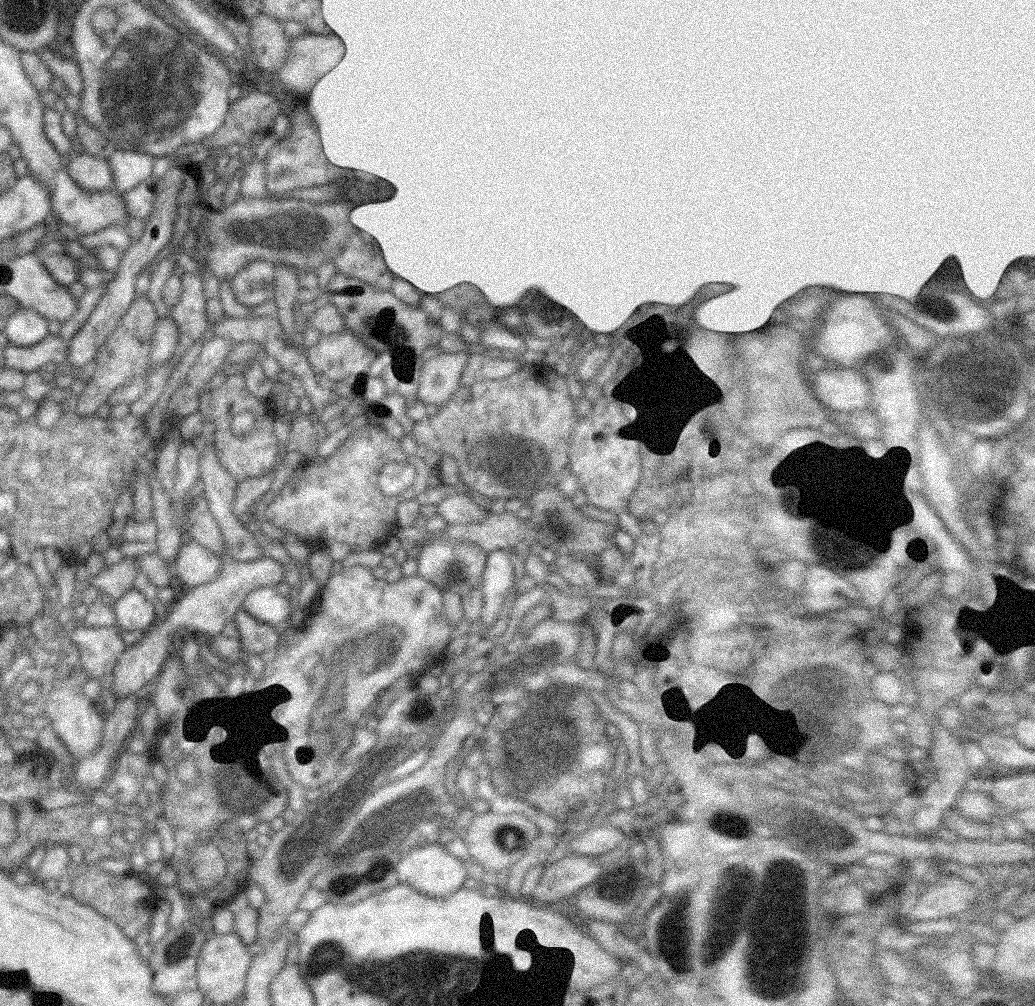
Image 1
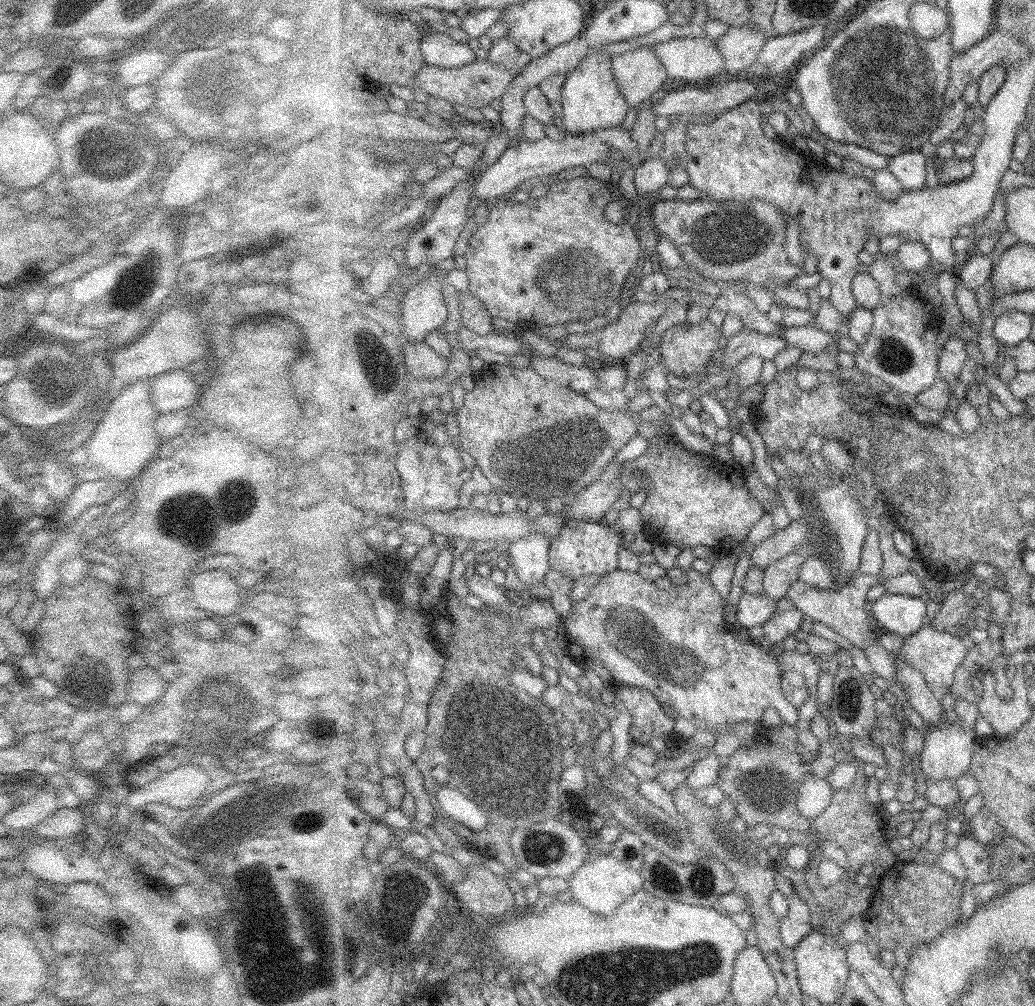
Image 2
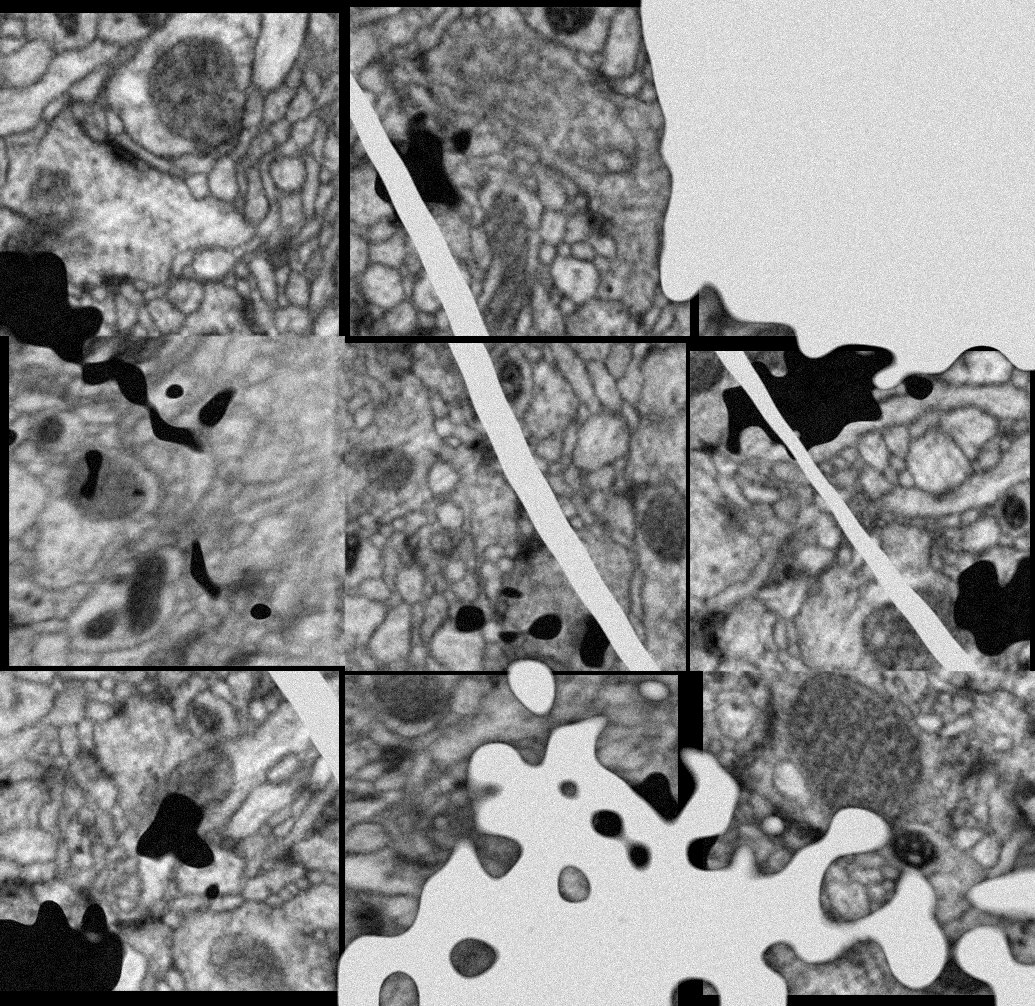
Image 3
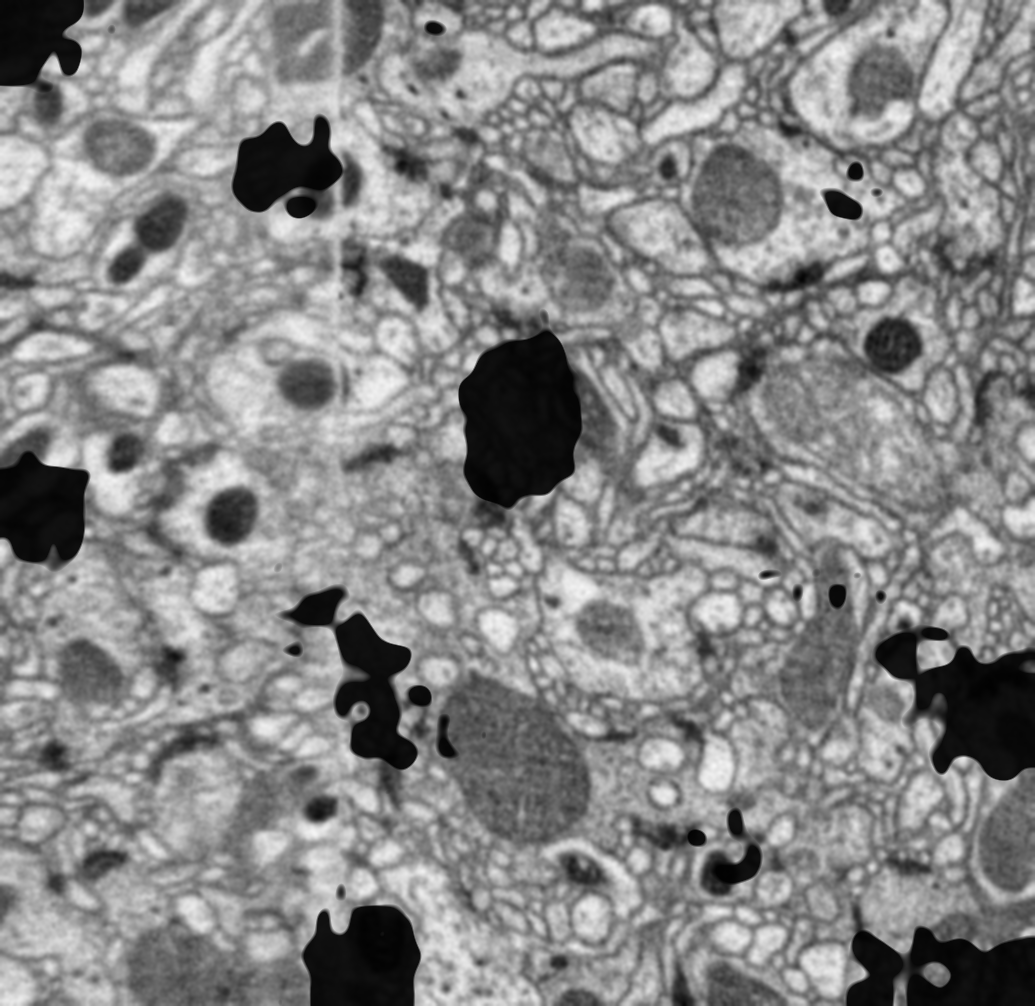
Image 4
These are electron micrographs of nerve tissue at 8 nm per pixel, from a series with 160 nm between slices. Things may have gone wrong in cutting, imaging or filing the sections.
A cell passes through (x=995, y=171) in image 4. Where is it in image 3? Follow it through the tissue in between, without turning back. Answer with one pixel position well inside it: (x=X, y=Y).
(x=289, y=174)

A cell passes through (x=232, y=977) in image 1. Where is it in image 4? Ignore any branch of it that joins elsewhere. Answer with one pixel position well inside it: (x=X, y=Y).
(x=827, y=964)

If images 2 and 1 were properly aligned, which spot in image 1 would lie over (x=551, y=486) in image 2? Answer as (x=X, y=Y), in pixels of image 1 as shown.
(x=483, y=486)

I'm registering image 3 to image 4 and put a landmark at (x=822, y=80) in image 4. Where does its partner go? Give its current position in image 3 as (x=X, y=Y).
(x=137, y=86)

